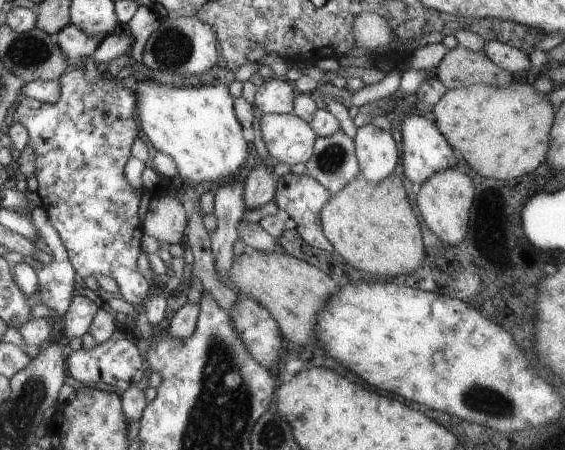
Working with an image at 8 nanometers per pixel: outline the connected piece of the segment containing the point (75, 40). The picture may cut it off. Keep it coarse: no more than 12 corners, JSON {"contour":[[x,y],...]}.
{"contour":[[72,25],[57,34],[68,61],[91,57],[104,39]]}

